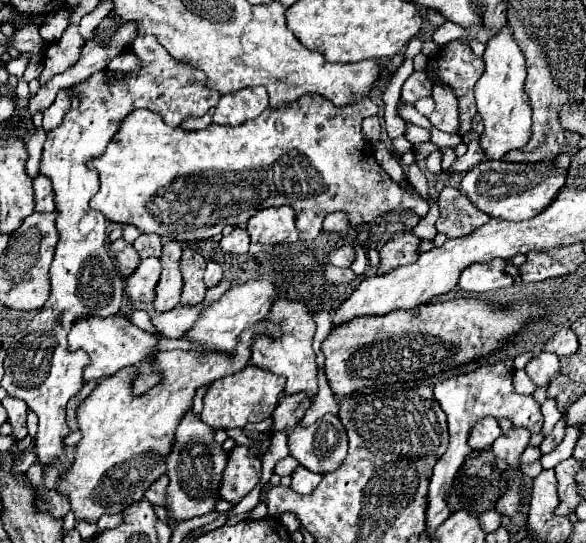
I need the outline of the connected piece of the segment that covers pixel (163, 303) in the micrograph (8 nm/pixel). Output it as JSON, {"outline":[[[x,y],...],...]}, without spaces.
{"outline":[[[166,242],[162,246],[162,276],[156,286],[156,300],[154,308],[156,312],[166,312],[176,308],[180,302],[180,292],[182,292],[182,274],[180,274],[180,254],[182,248],[178,242]]]}

